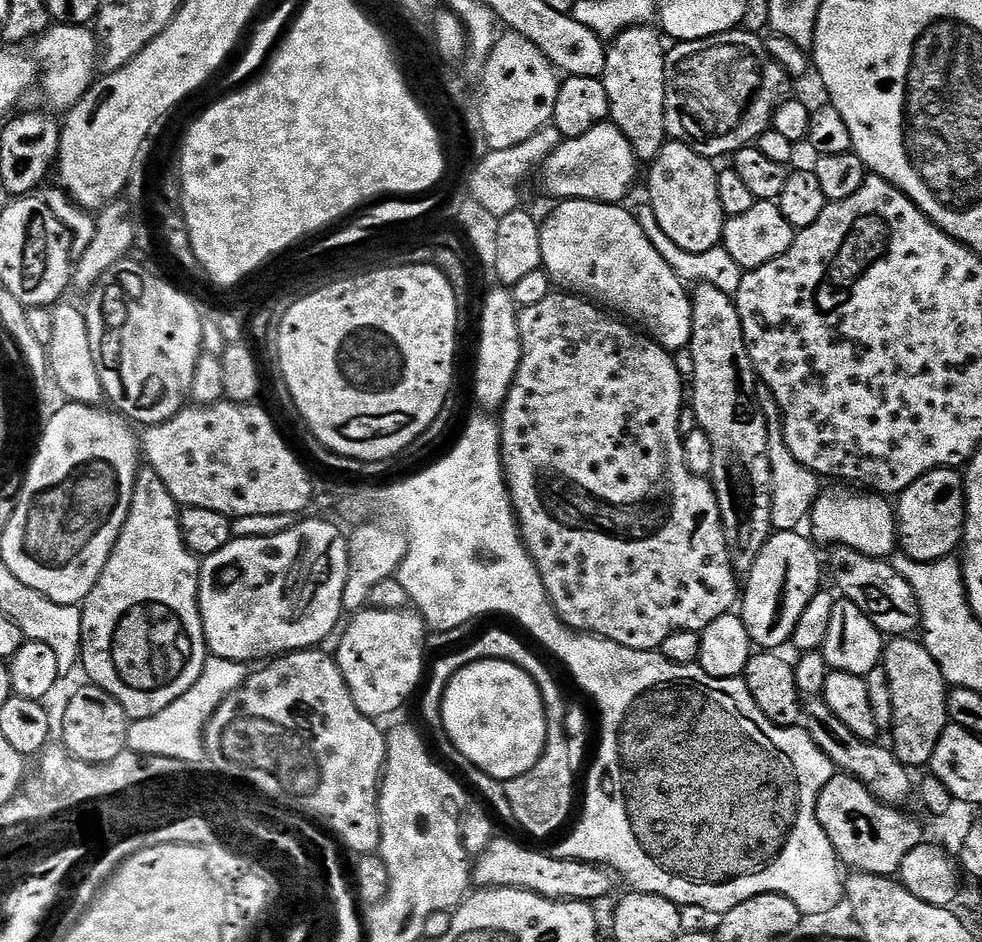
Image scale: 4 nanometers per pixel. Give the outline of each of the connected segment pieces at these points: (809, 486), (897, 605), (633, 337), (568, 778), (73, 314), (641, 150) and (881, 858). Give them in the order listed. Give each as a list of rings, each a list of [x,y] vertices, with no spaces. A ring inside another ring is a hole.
[[[757,383],[756,401],[768,423],[768,453],[770,454],[770,474],[772,475],[772,527],[777,532],[797,531],[800,523],[807,521],[812,507],[822,491],[821,477],[811,472],[790,450],[784,441],[784,427],[780,421],[780,407],[765,384]]]
[[[839,546],[829,552],[832,553],[828,560],[826,556],[826,568],[829,573],[832,571],[835,591],[843,599],[854,602],[854,606],[858,606],[858,610],[862,610],[862,614],[866,614],[866,618],[870,618],[870,622],[874,622],[885,637],[911,637],[919,629],[920,607],[914,590],[910,590],[910,582],[895,572],[887,559],[873,558]]]
[[[553,294],[542,298],[542,302],[535,306],[519,309],[518,330],[521,332],[522,358],[509,396],[498,416],[500,457],[504,463],[504,478],[508,492],[512,495],[512,508],[520,524],[524,548],[530,554],[534,566],[538,566],[542,586],[546,586],[546,594],[560,621],[576,632],[613,640],[618,642],[618,646],[626,646],[630,650],[655,652],[662,642],[666,642],[666,638],[670,638],[670,634],[701,633],[706,626],[710,626],[710,622],[714,622],[714,618],[729,615],[738,604],[738,574],[730,562],[730,550],[726,546],[716,492],[705,477],[696,476],[690,466],[686,466],[684,436],[680,432],[680,407],[686,404],[686,380],[680,377],[676,369],[677,357],[643,331],[629,326],[623,319],[576,294]],[[654,482],[658,482],[664,492],[672,492],[672,498],[668,496],[666,500],[674,502],[670,512],[658,512],[654,508],[654,504],[658,504],[658,500],[652,500],[656,498]]]
[[[544,704],[548,723],[548,737],[542,758],[526,774],[513,780],[503,781],[506,798],[510,798],[510,810],[514,810],[514,821],[521,824],[532,836],[552,836],[568,820],[572,812],[572,795],[576,792],[576,768],[572,765],[573,741],[560,740],[560,728],[570,728],[569,722],[556,724],[552,716],[552,704]]]
[[[60,302],[51,309],[53,337],[48,350],[50,376],[54,384],[62,388],[68,402],[100,406],[105,403],[102,378],[98,378],[98,366],[94,362],[94,350],[90,350],[88,318],[83,307],[69,302]]]
[[[641,26],[627,28],[621,36],[616,37],[607,45],[607,49],[606,66],[602,79],[606,86],[606,98],[610,98],[608,114],[611,123],[615,124],[618,130],[622,130],[622,134],[628,139],[634,150],[637,161],[651,162],[669,139],[666,130],[666,62],[668,58],[665,41],[655,27]]]
[[[833,774],[830,782],[818,794],[816,817],[826,830],[841,865],[866,875],[895,877],[902,866],[902,858],[910,854],[925,839],[920,824],[904,810],[884,804],[862,782],[853,776]]]

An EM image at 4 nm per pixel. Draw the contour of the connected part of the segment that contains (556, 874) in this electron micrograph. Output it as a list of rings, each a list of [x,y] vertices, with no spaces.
[[[494,838],[481,856],[475,857],[472,879],[477,889],[521,888],[536,892],[551,900],[583,900],[597,902],[612,892],[614,876],[603,864],[588,864],[584,860],[560,860],[554,854],[535,852],[516,840]]]

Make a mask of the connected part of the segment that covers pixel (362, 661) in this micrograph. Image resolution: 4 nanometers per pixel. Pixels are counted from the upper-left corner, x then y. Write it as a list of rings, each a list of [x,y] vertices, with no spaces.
[[[369,607],[367,610],[361,610],[351,617],[352,620],[346,627],[339,633],[340,645],[334,649],[336,657],[336,665],[342,670],[342,678],[346,678],[346,686],[350,690],[350,694],[354,698],[354,706],[358,706],[358,710],[362,710],[362,714],[373,718],[381,718],[380,716],[388,716],[391,712],[396,712],[408,699],[412,696],[412,691],[421,684],[426,676],[426,664],[424,668],[424,632],[426,633],[426,625],[424,619],[420,617],[420,613],[415,610],[405,610],[402,612],[395,612],[394,610],[378,610],[377,608]]]

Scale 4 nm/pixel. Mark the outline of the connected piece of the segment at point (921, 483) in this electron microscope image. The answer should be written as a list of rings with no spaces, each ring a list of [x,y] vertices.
[[[935,468],[922,478],[918,478],[905,492],[899,493],[900,505],[895,505],[896,526],[898,529],[898,548],[903,555],[930,562],[931,560],[943,560],[951,557],[952,552],[961,547],[964,539],[964,518],[966,515],[966,501],[964,499],[965,477],[954,468]]]

